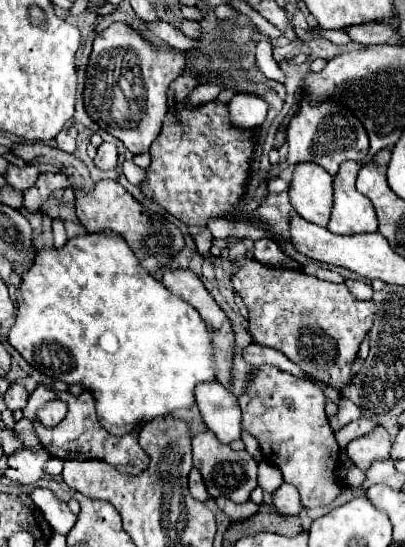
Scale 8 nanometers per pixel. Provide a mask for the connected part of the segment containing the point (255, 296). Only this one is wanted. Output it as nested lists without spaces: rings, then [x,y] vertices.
[[[244,259],[238,273],[232,275],[232,285],[236,293],[242,297],[244,305],[248,307],[250,313],[248,329],[254,343],[278,349],[290,361],[300,365],[310,379],[324,381],[334,389],[342,389],[348,383],[352,383],[352,363],[358,355],[360,341],[370,331],[374,319],[372,301],[358,301],[356,297],[352,297],[352,293],[346,289],[344,283],[338,285],[338,283],[322,281],[314,275],[306,275],[300,269],[278,269],[248,259]]]

